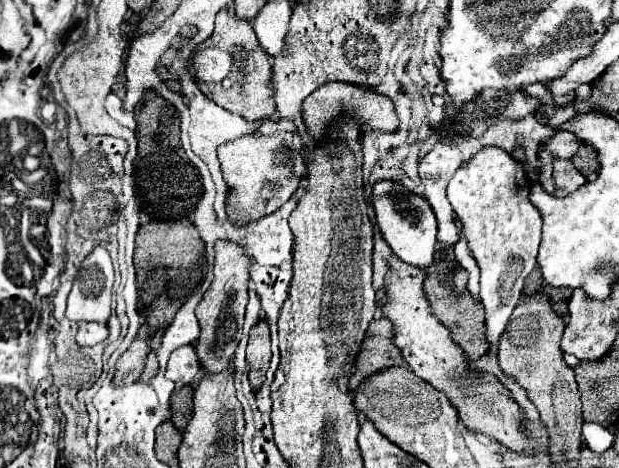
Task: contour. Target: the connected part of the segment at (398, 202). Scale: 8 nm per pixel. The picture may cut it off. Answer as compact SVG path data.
M383 180L373 188L373 206L377 212L377 226L381 230L381 236L395 252L395 256L405 264L429 268L435 262L435 256L441 252L441 244L437 240L437 216L433 214L429 202L423 196L413 194L399 182Z

